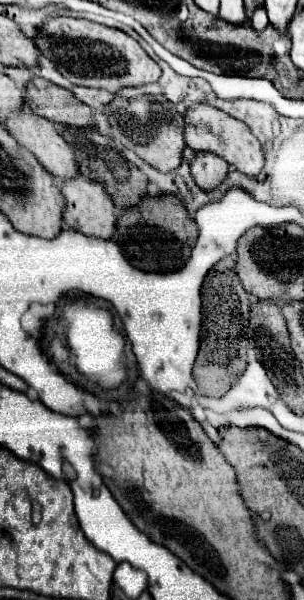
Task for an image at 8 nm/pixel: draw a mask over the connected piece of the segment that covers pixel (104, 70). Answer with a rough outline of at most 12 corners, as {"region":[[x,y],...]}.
{"region":[[55,17],[35,39],[73,85],[119,93],[161,77],[119,29]]}

